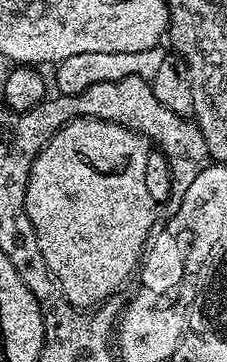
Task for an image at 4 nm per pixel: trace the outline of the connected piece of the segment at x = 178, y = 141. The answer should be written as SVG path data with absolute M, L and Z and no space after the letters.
M136 75L128 76L124 79L124 88L124 92L128 92L128 114L122 116L118 124L137 130L155 149L157 146L164 153L164 158L168 161L168 170L172 173L172 186L176 192L190 188L190 184L194 184L194 176L198 176L198 172L202 172L210 164L206 136L191 117L170 112L170 108L166 108L166 104L162 104L158 96L154 96L151 81Z

